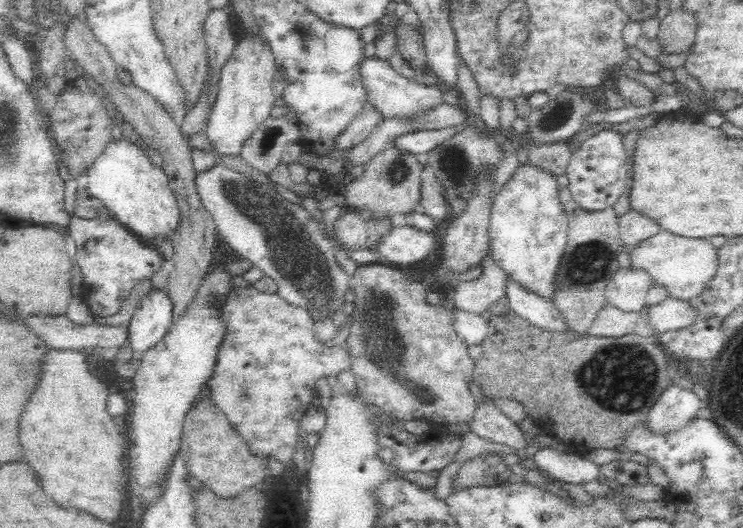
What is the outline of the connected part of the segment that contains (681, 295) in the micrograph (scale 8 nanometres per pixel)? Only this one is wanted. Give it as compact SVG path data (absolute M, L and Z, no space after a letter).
M662 230L652 238L644 238L634 248L626 251L630 254L630 270L644 270L653 283L661 284L670 297L688 301L698 296L704 284L717 272L717 249L705 238L682 238Z

